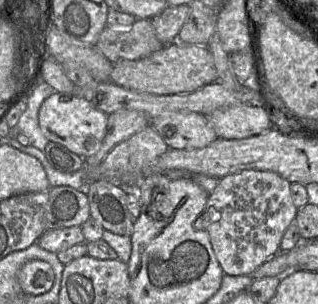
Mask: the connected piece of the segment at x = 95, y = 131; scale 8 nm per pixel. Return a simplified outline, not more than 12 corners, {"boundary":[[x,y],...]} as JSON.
{"boundary":[[55,92],[38,122],[49,141],[86,159],[108,115],[80,96]]}

